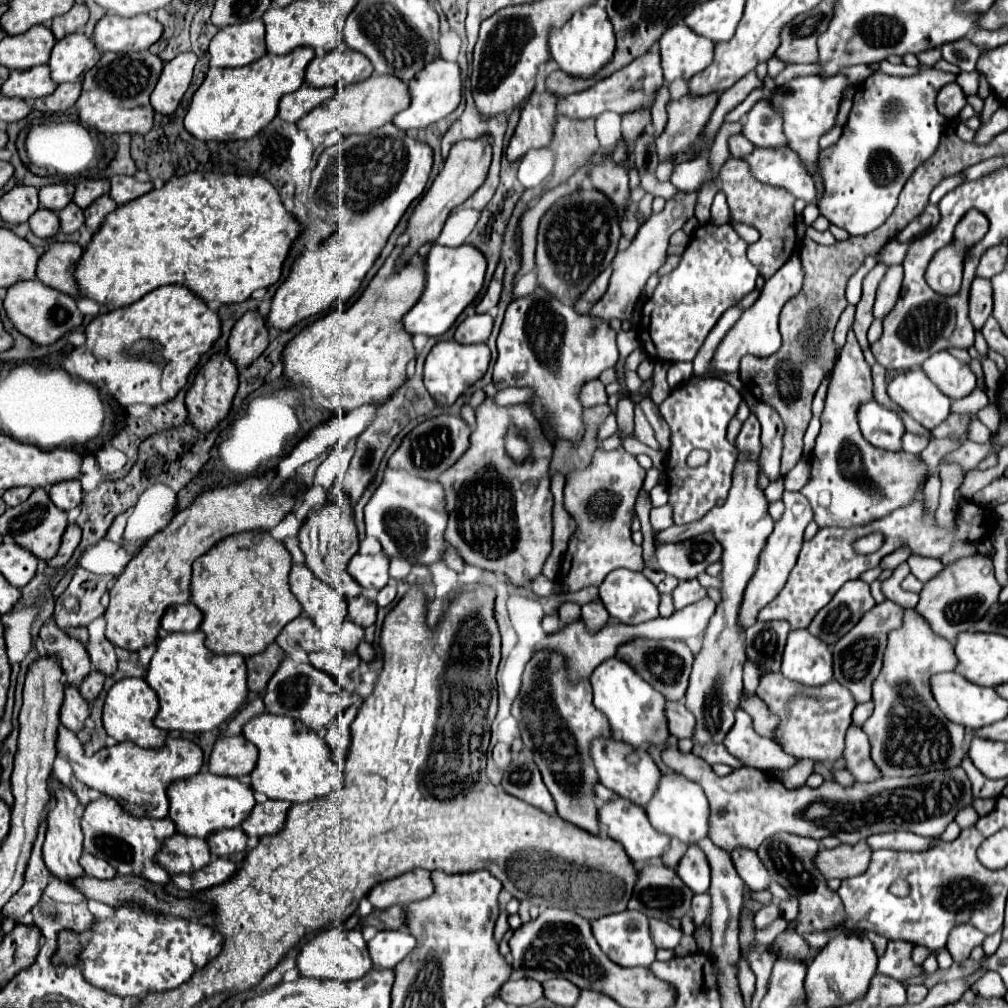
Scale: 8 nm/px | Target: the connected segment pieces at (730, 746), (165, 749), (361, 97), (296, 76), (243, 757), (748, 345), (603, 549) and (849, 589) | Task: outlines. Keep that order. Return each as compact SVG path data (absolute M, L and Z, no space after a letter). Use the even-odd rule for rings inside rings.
M742 709L736 711L736 723L726 735L724 745L728 753L740 759L746 767L754 767L762 771L776 767L786 771L796 765L796 759L782 753L782 749L778 749L778 745L774 745L772 739L762 737L754 731L750 715Z
M62 725L58 729L58 755L72 765L76 779L104 795L114 797L126 811L134 815L150 815L158 819L166 817L166 787L174 779L186 779L196 775L202 767L202 749L190 739L168 735L160 749L142 749L134 743L116 743L112 749L104 747L94 757L86 757L82 751L82 743L76 739L76 735Z
M394 73L370 75L366 81L358 85L338 87L332 99L312 109L296 125L310 133L330 133L332 129L338 129L342 131L344 137L348 137L354 133L370 133L370 129L390 123L398 111L406 109L406 105L410 105L410 91L408 91L406 81L402 81L400 77L394 77Z
M294 49L294 53L286 53L282 57L266 53L266 57L260 57L260 61L254 61L246 67L210 67L186 113L186 129L200 141L230 141L254 137L276 117L280 97L296 91L304 83L304 73L312 59L314 49Z
M242 735L220 737L210 753L208 771L224 777L250 775L256 757L258 757L258 749L254 749Z
M794 253L766 283L764 289L760 293L760 297L756 299L756 303L746 309L742 313L742 317L736 321L736 325L726 333L726 337L722 339L722 343L718 345L714 359L712 359L712 367L716 371L722 373L736 373L738 371L738 363L744 355L756 355L756 357L770 357L772 353L778 351L778 347L782 345L782 337L778 331L778 315L780 309L784 307L784 303L788 299L792 299L804 283L804 269L802 269L802 261L800 257Z
M620 447L610 453L596 449L592 465L582 473L570 473L566 479L564 507L578 523L578 531L570 537L560 565L560 579L570 591L600 585L612 569L626 568L639 572L644 569L642 547L636 545L631 536L634 503L644 477L646 471L638 465L636 457Z
M856 579L846 581L834 599L818 611L818 615L810 623L810 633L822 637L828 645L834 645L840 637L844 637L866 611L876 605L874 597L870 595L870 585Z

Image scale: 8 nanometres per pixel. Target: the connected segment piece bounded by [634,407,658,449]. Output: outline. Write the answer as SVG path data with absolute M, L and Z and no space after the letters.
M636 407L636 429L634 429L634 437L638 441L646 443L652 449L658 449L656 447L656 439L654 439L654 431L650 429L650 423L646 421L646 417L644 417L644 413L642 413L640 407Z

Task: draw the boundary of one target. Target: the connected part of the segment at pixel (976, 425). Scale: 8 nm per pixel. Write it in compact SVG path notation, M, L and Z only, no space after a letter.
M974 419L968 425L968 439L974 441L974 443L988 443L990 441L990 431L982 421Z

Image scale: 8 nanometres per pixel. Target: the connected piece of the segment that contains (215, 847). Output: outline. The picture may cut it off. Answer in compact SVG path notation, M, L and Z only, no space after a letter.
M232 827L232 829L222 829L214 835L210 835L208 845L210 845L210 851L212 855L232 855L232 853L238 853L238 851L244 851L246 849L246 835L242 833L240 827Z

